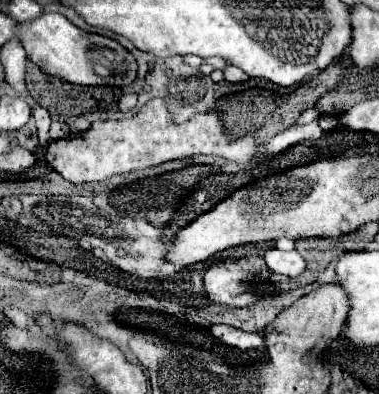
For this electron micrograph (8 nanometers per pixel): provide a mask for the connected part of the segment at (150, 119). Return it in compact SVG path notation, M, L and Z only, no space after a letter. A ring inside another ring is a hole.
M151 99L135 117L121 119L121 121L95 121L91 129L85 133L85 137L69 137L51 141L47 147L47 161L49 165L63 175L63 179L71 183L85 183L85 181L103 181L111 175L129 173L133 169L145 169L153 167L171 159L181 159L197 153L209 153L219 155L229 161L249 163L255 157L269 153L277 155L305 139L319 139L323 135L317 121L301 125L301 127L289 127L283 133L277 133L269 143L259 145L253 137L243 137L239 141L229 141L225 135L221 121L217 113L197 113L189 121L175 124L171 123L169 111L165 107L163 99Z

